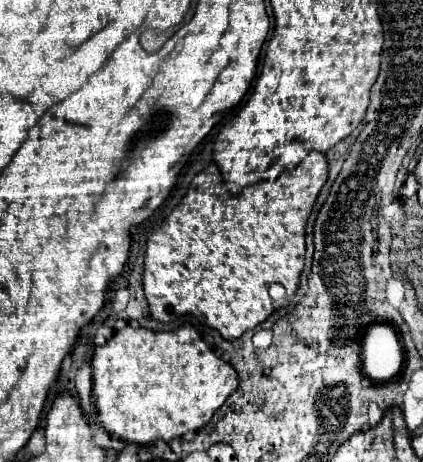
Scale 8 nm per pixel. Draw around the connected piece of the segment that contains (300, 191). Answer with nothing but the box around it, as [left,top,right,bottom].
[142,150,328,340]

